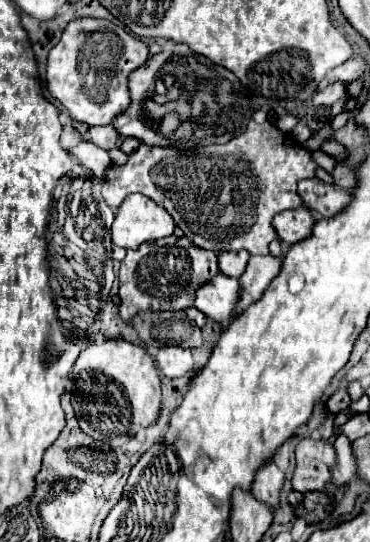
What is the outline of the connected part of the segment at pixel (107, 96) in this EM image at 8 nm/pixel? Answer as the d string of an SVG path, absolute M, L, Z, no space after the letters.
M79 18L69 22L59 44L49 52L47 88L69 110L73 120L89 126L111 124L129 106L129 72L147 60L147 46L139 38L129 34L119 38L119 30L109 20Z

